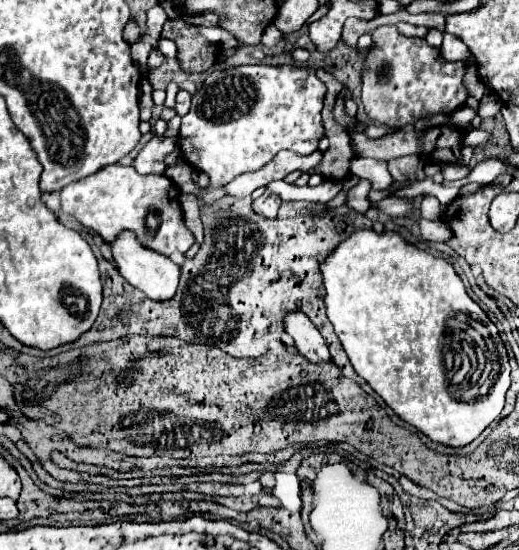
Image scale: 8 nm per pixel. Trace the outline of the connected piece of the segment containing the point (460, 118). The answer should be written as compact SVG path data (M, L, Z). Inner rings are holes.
M463 106L463 108L457 108L449 118L455 126L465 126L465 124L471 124L471 120L477 116L477 112L469 106Z

